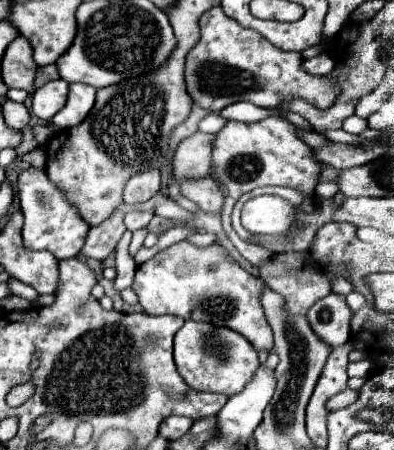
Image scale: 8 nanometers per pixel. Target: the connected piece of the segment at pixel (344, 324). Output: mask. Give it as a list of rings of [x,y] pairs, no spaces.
[[[329,293],[321,301],[317,301],[307,313],[307,321],[313,333],[331,349],[337,349],[349,341],[351,317],[353,311],[345,303],[345,297],[335,293]]]

